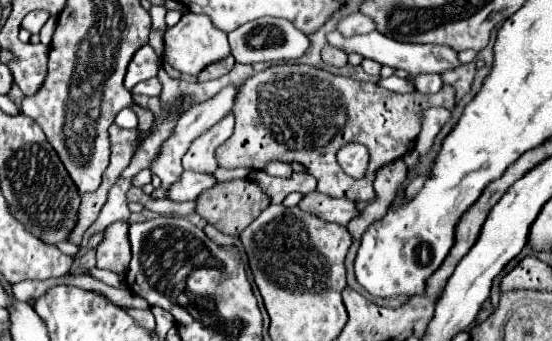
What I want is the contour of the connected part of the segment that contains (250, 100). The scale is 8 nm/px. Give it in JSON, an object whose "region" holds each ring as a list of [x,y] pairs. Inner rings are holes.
{"region":[[[273,64],[247,78],[241,86],[239,100],[233,108],[235,132],[215,150],[215,158],[219,168],[225,170],[265,170],[273,160],[299,162],[317,178],[317,192],[331,198],[371,202],[375,200],[373,180],[377,170],[415,148],[415,138],[421,130],[421,114],[433,106],[453,110],[453,86],[443,86],[437,94],[427,96],[419,92],[397,94],[373,82],[357,82],[307,64]],[[347,140],[359,140],[369,148],[371,160],[363,180],[351,180],[351,176],[337,166],[335,152],[347,144]]]}

